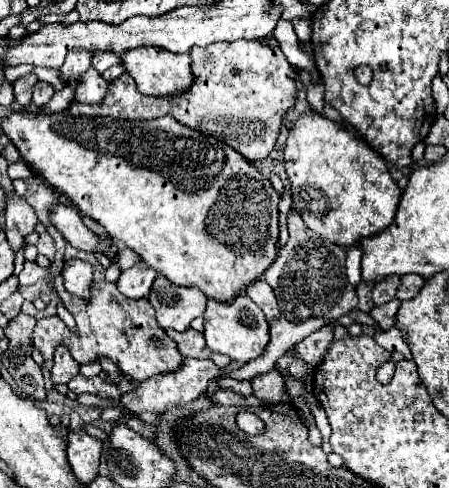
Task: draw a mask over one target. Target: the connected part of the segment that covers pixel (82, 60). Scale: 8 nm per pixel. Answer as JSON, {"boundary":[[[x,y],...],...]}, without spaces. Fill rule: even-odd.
{"boundary":[[[72,49],[68,55],[66,55],[66,61],[60,69],[60,73],[66,77],[68,85],[74,85],[80,75],[90,67],[90,59],[92,59],[92,51],[88,49]]]}

